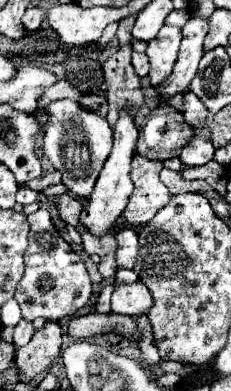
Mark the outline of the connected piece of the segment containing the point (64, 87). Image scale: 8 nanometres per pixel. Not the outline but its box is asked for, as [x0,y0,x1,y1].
[38,79,82,109]

